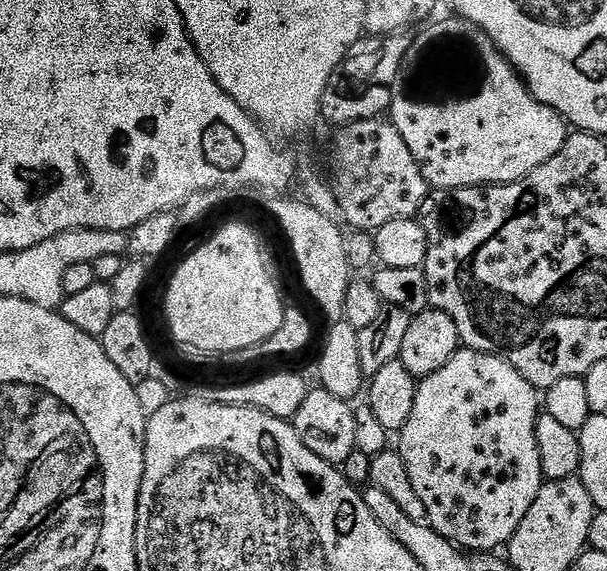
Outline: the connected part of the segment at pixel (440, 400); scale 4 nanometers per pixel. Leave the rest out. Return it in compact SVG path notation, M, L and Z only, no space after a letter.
M461 347L456 350L450 363L446 363L446 367L442 367L442 371L423 378L417 384L414 411L410 411L410 419L406 423L406 427L401 429L398 434L398 440L400 440L398 452L402 455L402 459L406 459L406 471L410 471L410 483L414 483L414 491L418 491L418 496L426 506L427 524L431 525L434 531L438 531L438 535L442 535L453 545L474 553L488 553L496 551L499 545L500 548L507 546L514 531L518 531L518 523L522 523L522 519L526 519L526 511L530 511L534 499L538 499L540 486L545 482L544 472L538 459L538 443L536 442L536 419L541 412L541 394L529 381L522 379L522 375L518 375L518 371L510 362L503 361L494 353L479 353L473 349Z

